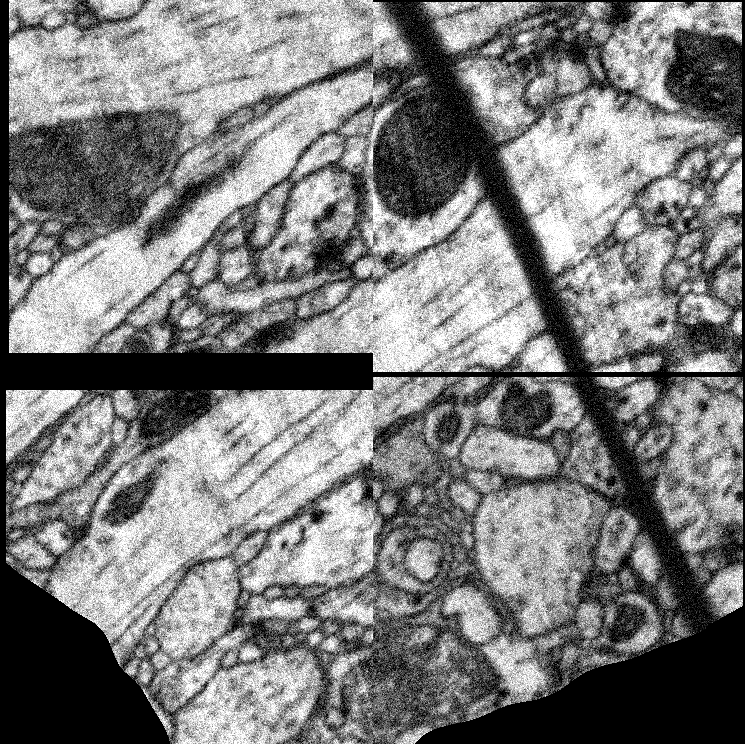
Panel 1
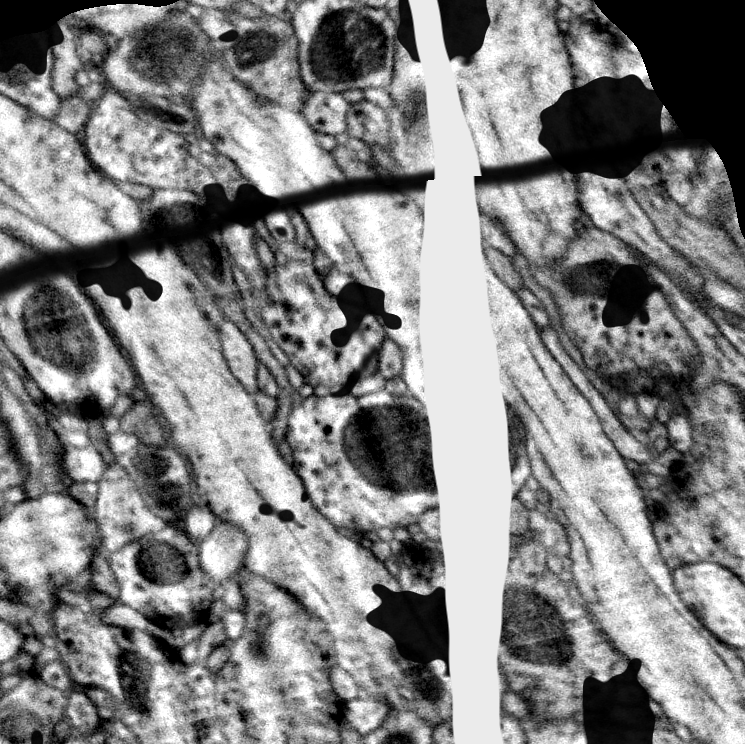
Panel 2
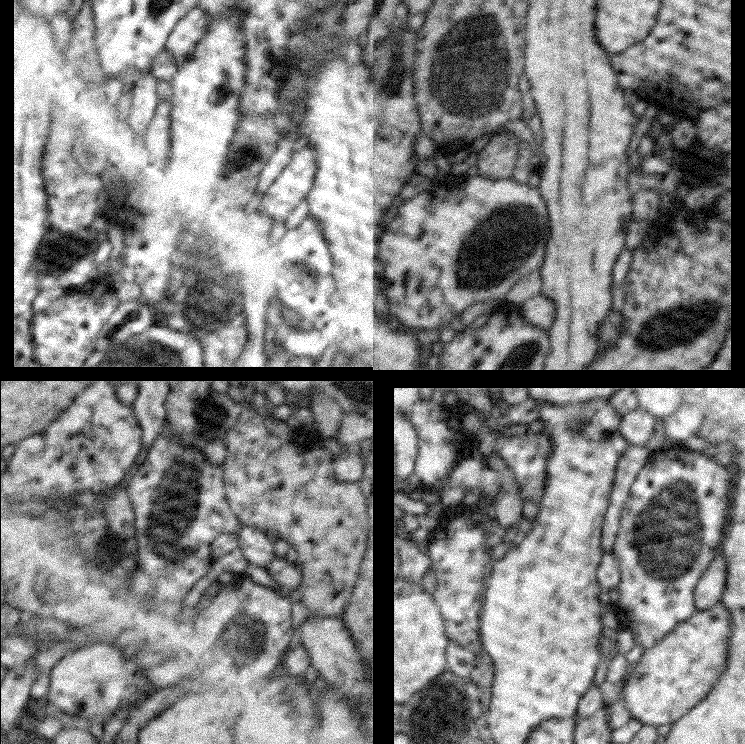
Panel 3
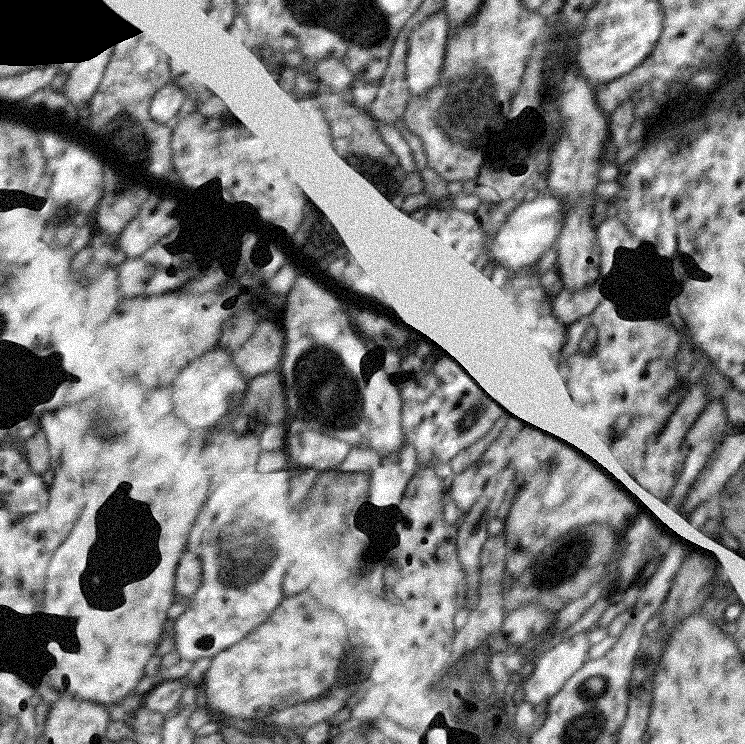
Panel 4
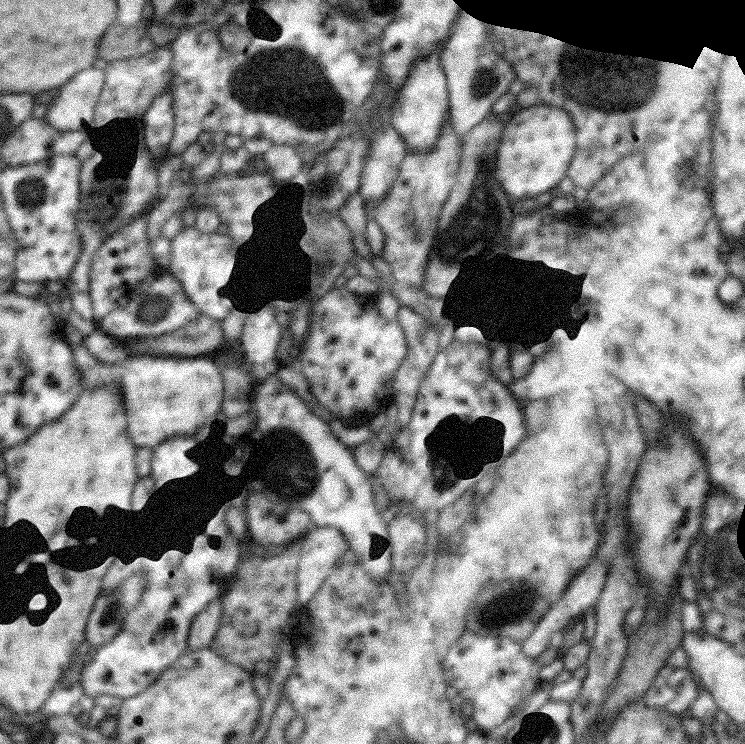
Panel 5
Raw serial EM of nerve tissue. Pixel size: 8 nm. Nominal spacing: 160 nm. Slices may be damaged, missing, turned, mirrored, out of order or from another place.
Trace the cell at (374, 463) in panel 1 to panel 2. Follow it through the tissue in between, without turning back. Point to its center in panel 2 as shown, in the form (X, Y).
(141, 421)

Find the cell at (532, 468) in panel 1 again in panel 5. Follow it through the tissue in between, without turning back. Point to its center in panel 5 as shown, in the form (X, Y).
(178, 466)

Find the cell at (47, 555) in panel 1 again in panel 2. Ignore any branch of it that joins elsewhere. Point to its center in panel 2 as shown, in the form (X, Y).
(67, 63)

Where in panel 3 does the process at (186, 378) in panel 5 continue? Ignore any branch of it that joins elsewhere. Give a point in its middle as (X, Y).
(199, 729)

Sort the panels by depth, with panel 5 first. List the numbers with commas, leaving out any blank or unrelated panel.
5, 4, 3, 2, 1

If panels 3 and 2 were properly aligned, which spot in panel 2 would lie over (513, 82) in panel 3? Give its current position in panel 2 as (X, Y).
(559, 586)

